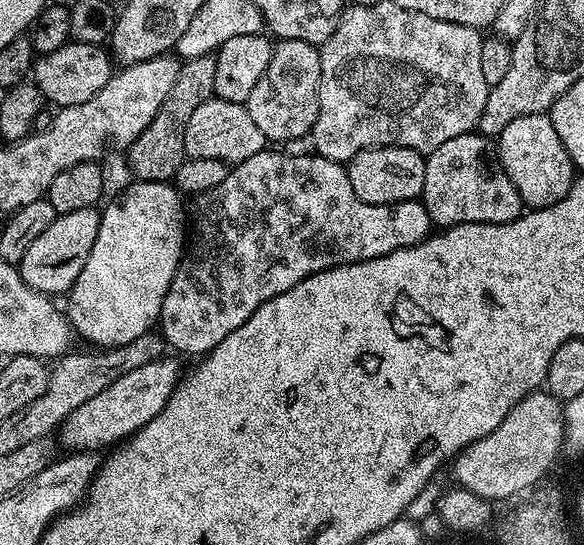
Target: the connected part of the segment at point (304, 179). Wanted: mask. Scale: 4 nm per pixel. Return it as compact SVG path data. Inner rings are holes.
M266 148L236 163L223 184L215 184L215 188L196 199L193 231L190 234L188 231L187 245L171 280L171 288L167 288L159 319L161 337L172 349L174 346L178 350L178 355L208 354L263 303L295 288L295 284L307 276L332 266L387 256L387 252L422 242L431 233L424 202L397 202L394 206L367 204L355 196L349 171L342 163L327 160L316 152L280 154L277 150L280 149Z

